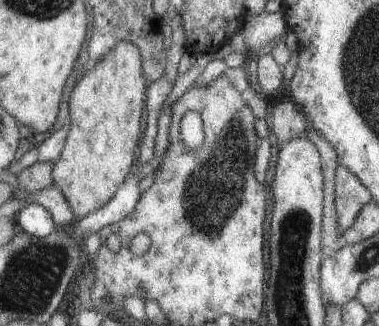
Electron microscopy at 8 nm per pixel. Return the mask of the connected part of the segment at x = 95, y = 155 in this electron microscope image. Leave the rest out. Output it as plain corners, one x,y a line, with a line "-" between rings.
117,41
115,47
103,59
99,59
88,67
87,73
73,87
71,99
69,99
69,135
67,135
61,157
53,167
52,177
53,186
61,189
61,193
65,195
73,214
78,219
107,205
137,163
148,85
142,69
139,46
129,41

